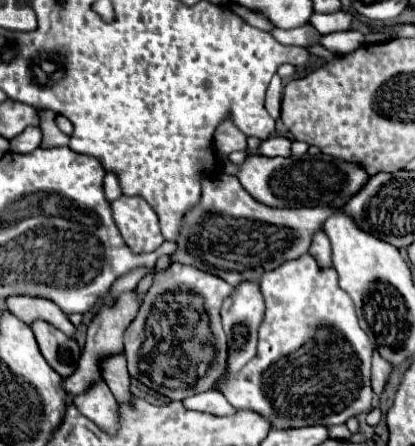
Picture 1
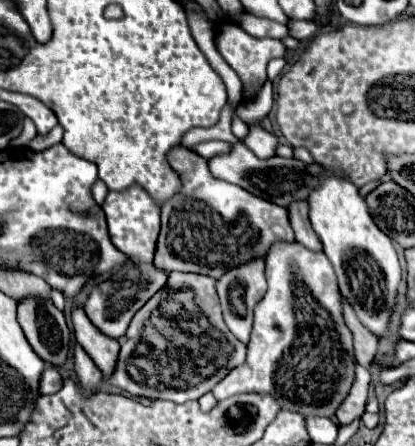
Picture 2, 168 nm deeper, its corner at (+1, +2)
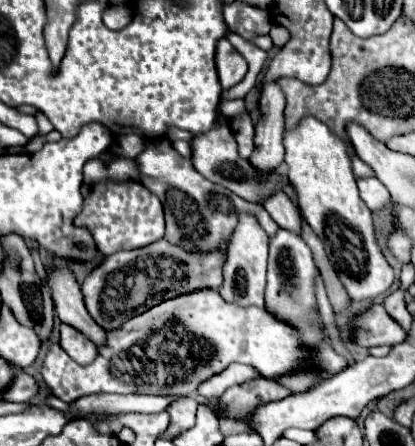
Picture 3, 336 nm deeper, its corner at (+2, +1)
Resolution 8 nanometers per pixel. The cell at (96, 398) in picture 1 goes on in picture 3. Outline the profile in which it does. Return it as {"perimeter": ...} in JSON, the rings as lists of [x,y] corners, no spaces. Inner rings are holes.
{"perimeter":[[[66,323],[60,325],[60,345],[80,365],[88,365],[96,359],[96,345],[86,335],[80,335],[78,329]]]}

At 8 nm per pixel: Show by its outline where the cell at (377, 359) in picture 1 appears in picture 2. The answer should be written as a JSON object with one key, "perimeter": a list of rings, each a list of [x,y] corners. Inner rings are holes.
{"perimeter":[[[345,302],[345,306],[343,306],[343,316],[345,316],[345,320],[347,320],[349,330],[353,332],[357,362],[359,362],[359,366],[363,366],[365,370],[369,370],[371,364],[373,364],[373,360],[375,360],[379,340],[377,340],[377,336],[373,336],[373,334],[357,320],[355,312],[351,310],[351,306],[349,306],[347,302]]]}

